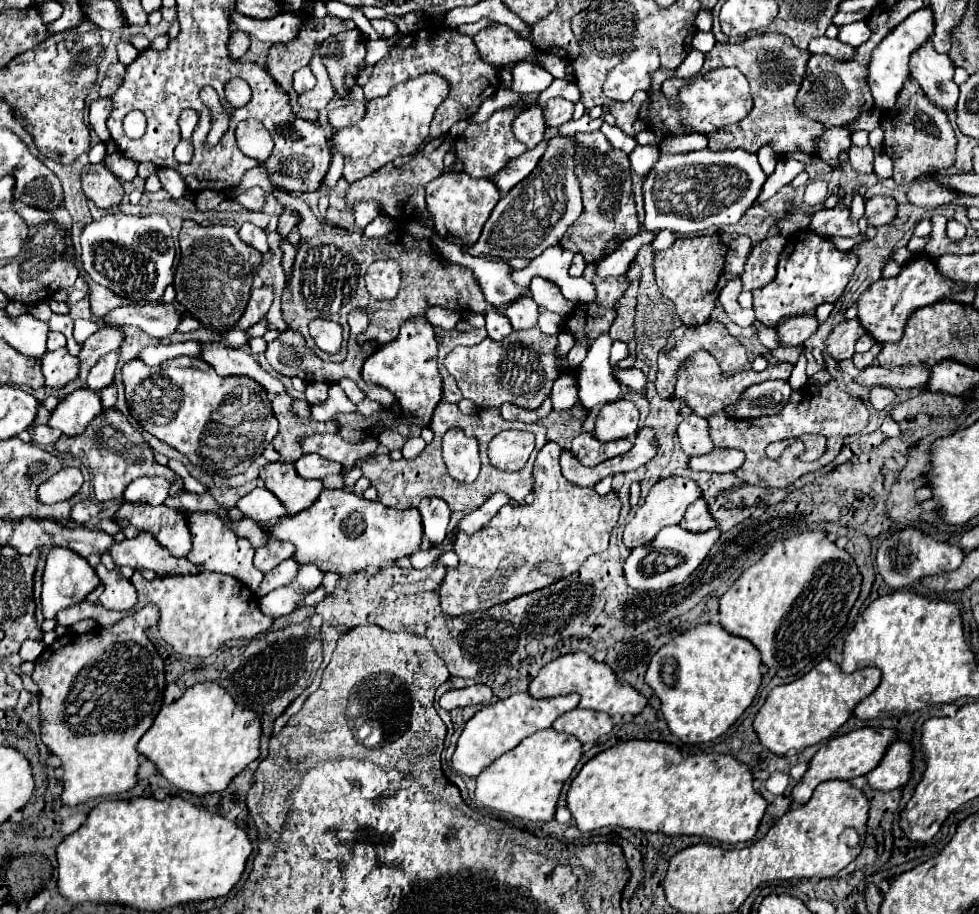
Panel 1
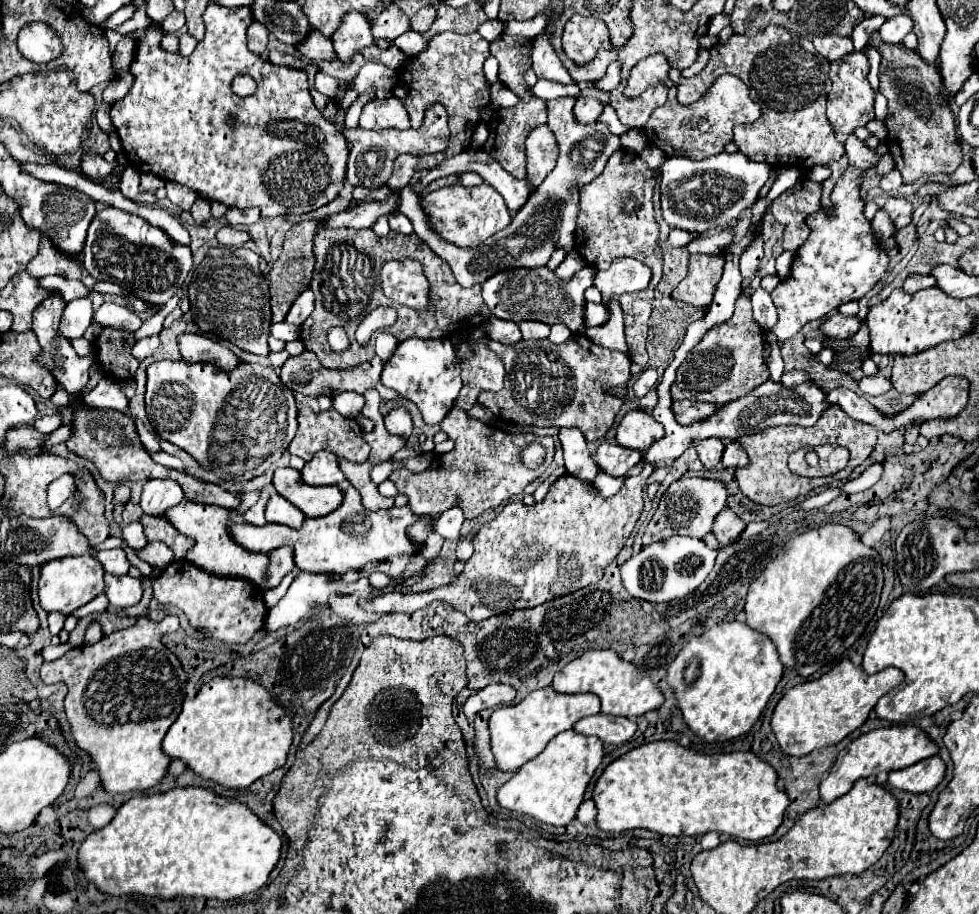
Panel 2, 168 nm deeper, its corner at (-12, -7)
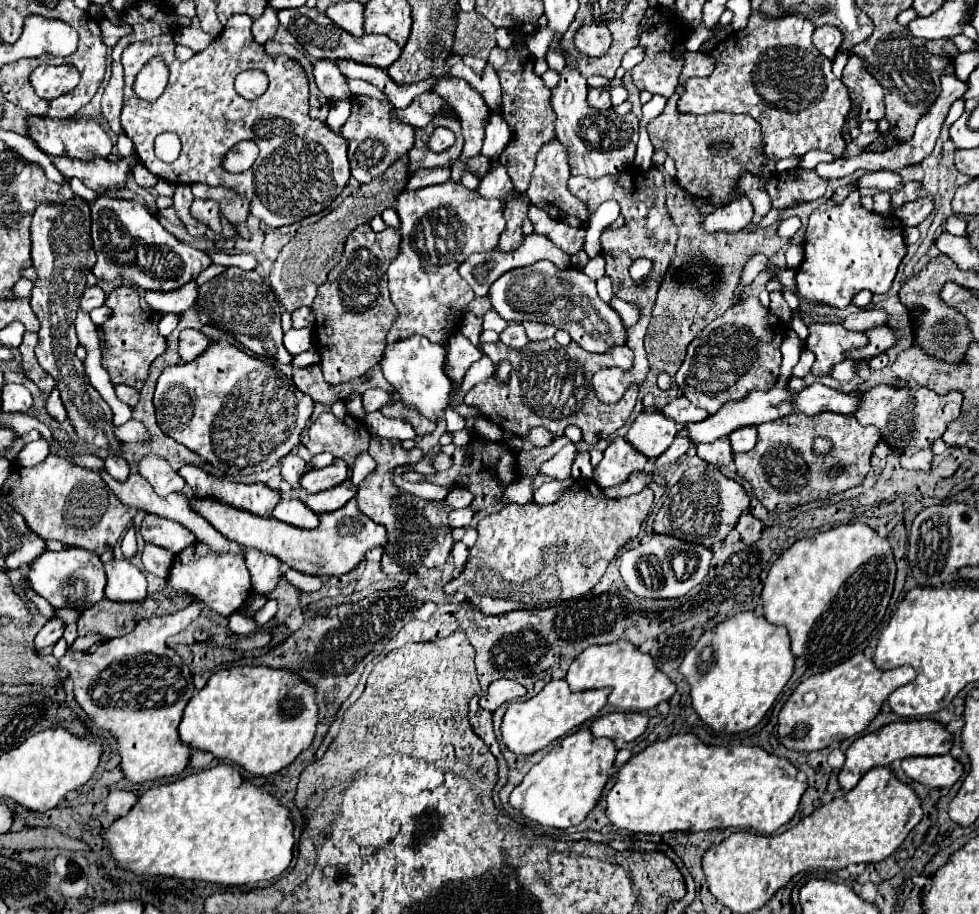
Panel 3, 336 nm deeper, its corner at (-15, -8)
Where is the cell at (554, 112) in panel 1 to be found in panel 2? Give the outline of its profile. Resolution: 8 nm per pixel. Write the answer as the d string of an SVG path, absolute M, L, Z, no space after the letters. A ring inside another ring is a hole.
M578 97L574 113L576 113L576 119L586 125L586 123L596 121L600 117L602 109L604 109L604 103L600 99L596 99L596 97Z

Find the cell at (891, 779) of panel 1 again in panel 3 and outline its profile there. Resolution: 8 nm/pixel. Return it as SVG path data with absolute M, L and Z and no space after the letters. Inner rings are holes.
M951 754L931 758L905 758L901 768L911 780L929 788L949 788L963 774L963 766L951 758Z

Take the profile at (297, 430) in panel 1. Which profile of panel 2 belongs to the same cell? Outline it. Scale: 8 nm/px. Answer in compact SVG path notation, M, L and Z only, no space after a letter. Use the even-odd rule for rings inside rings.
M300 409L300 415L298 415L298 433L296 437L292 439L290 443L290 453L292 455L298 455L302 457L304 461L310 461L312 455L320 449L332 449L334 453L338 453L338 457L346 459L346 461L354 461L354 463L364 463L368 459L368 453L370 453L370 445L362 439L362 429L358 431L358 423L354 419L348 419L348 417L342 417L340 413L336 413L334 409L330 411L320 411L320 413L314 413L312 409Z

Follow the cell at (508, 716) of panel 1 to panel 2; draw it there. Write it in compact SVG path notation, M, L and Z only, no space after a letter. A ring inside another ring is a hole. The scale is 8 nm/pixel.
M552 687L538 689L530 693L518 705L498 707L490 717L490 735L492 735L492 753L500 771L516 771L538 753L562 731L572 729L576 721L588 715L600 713L600 699L594 693L564 695Z

